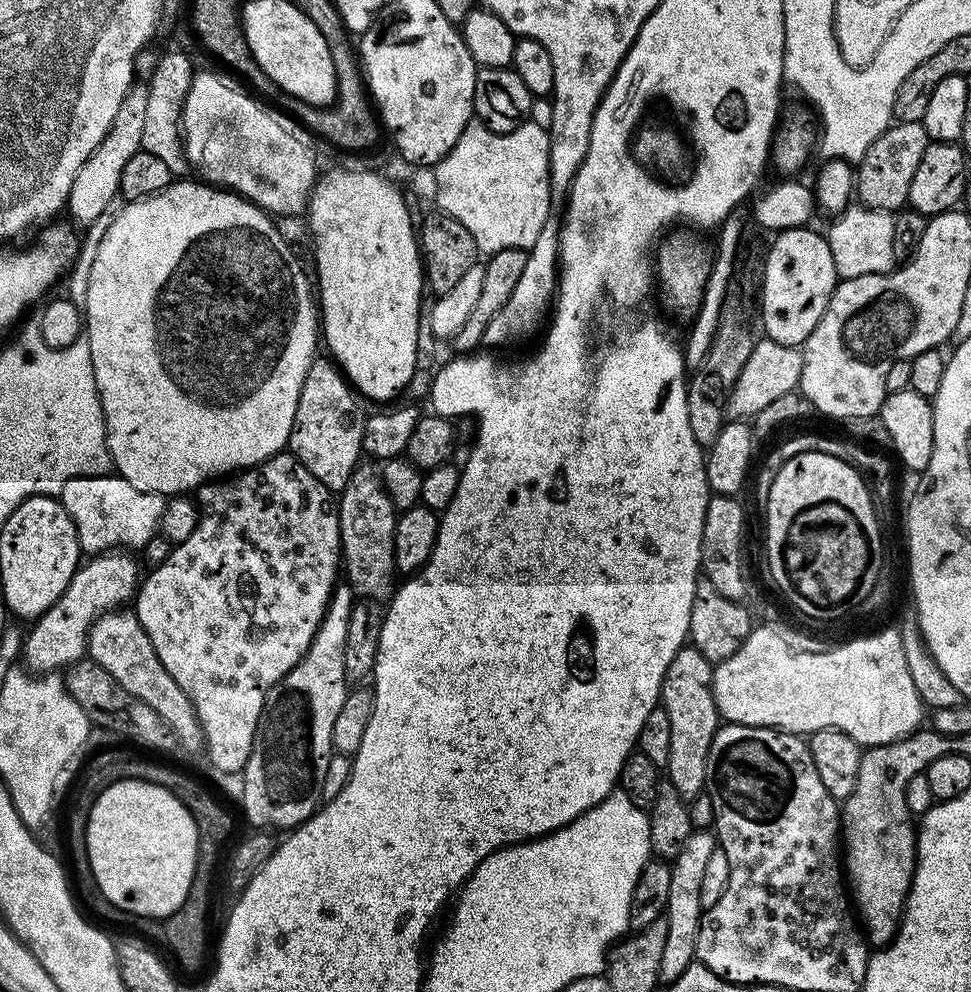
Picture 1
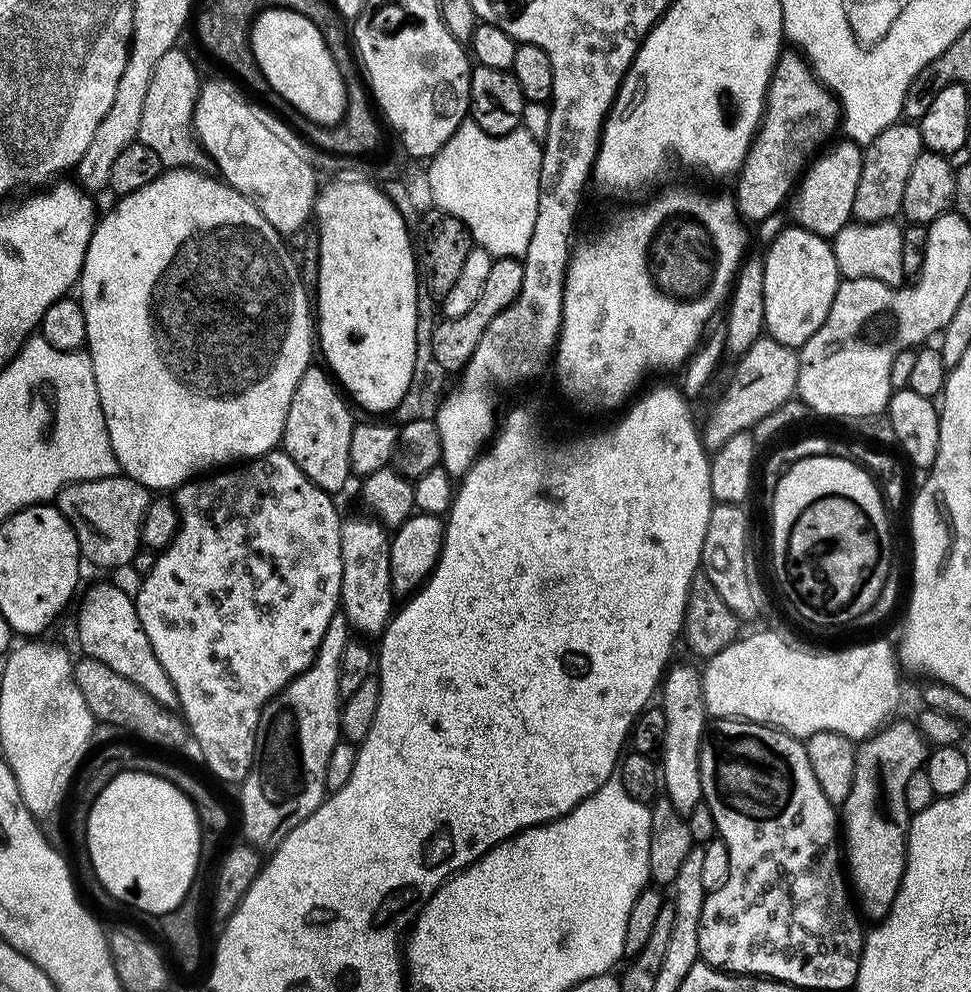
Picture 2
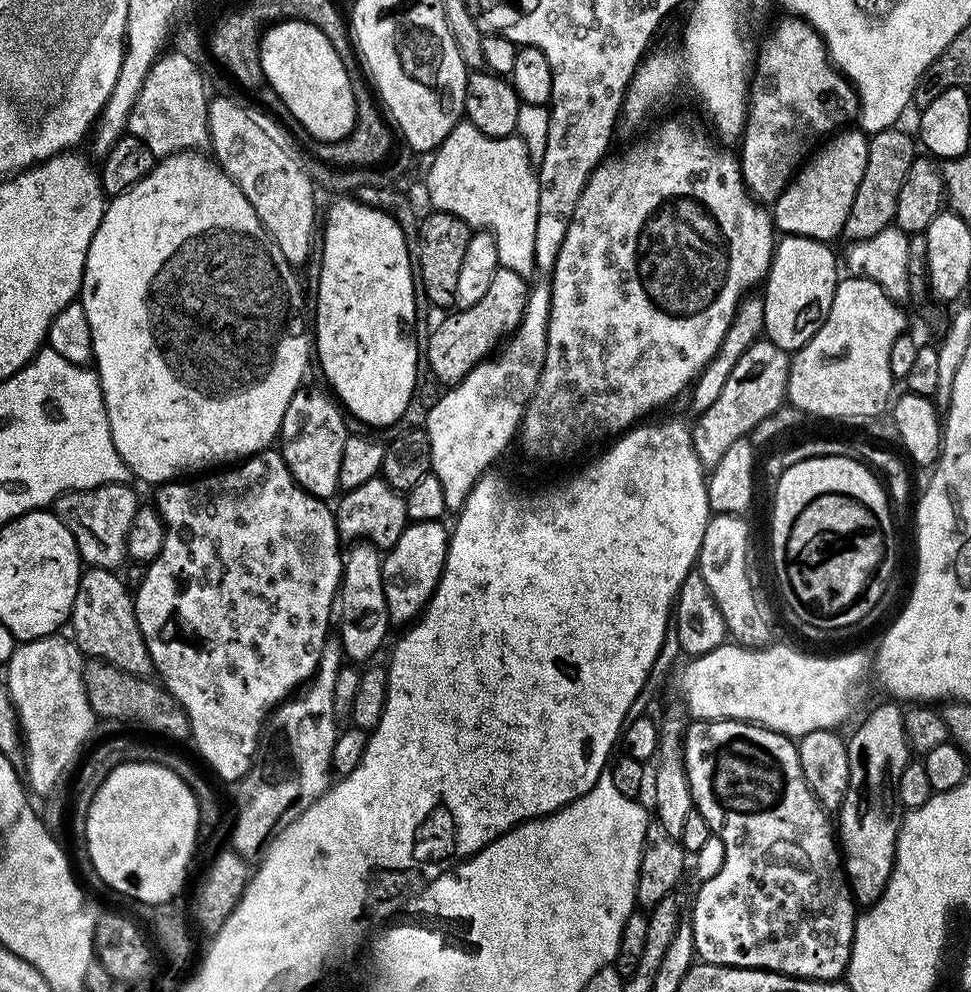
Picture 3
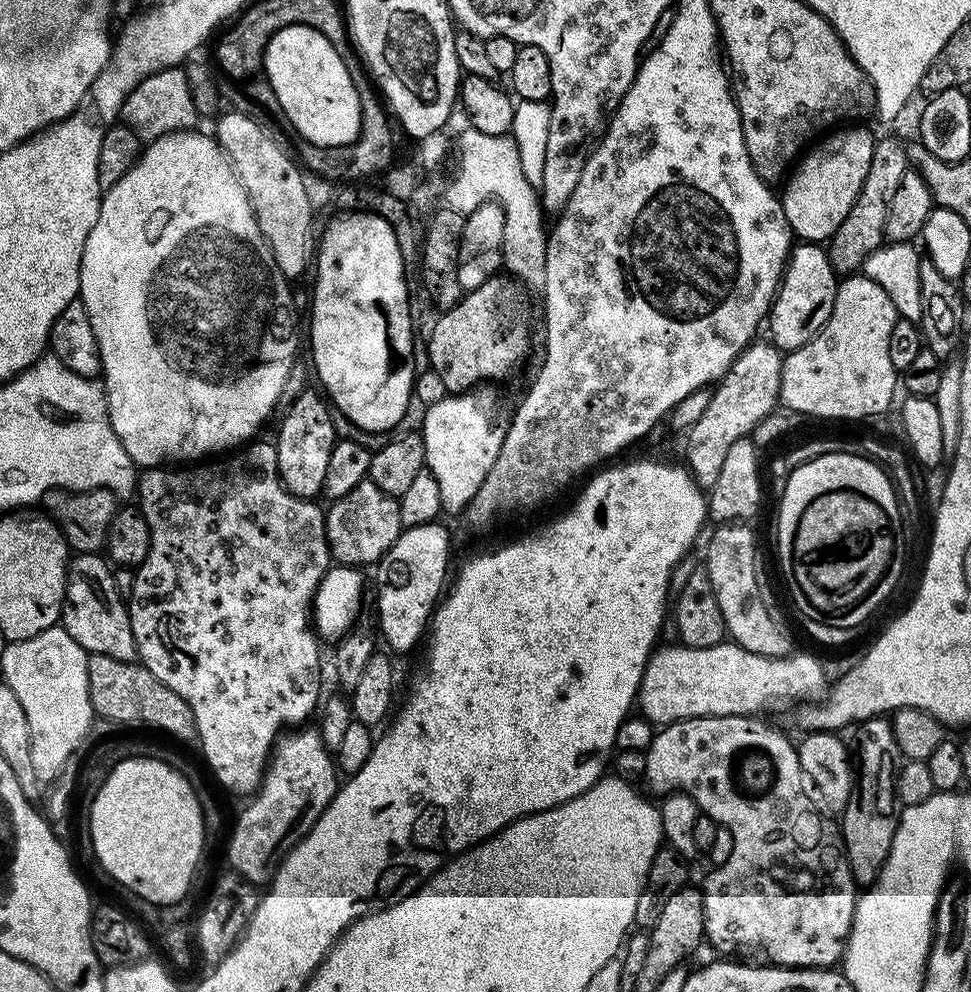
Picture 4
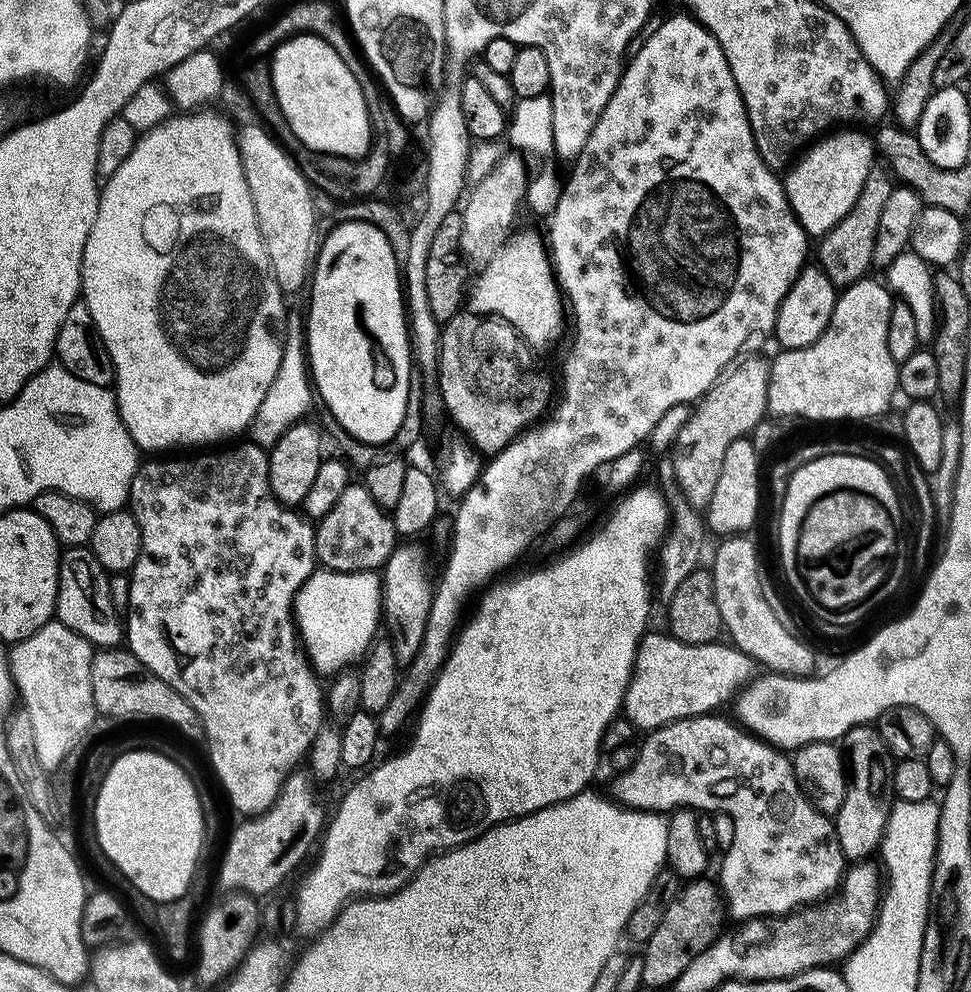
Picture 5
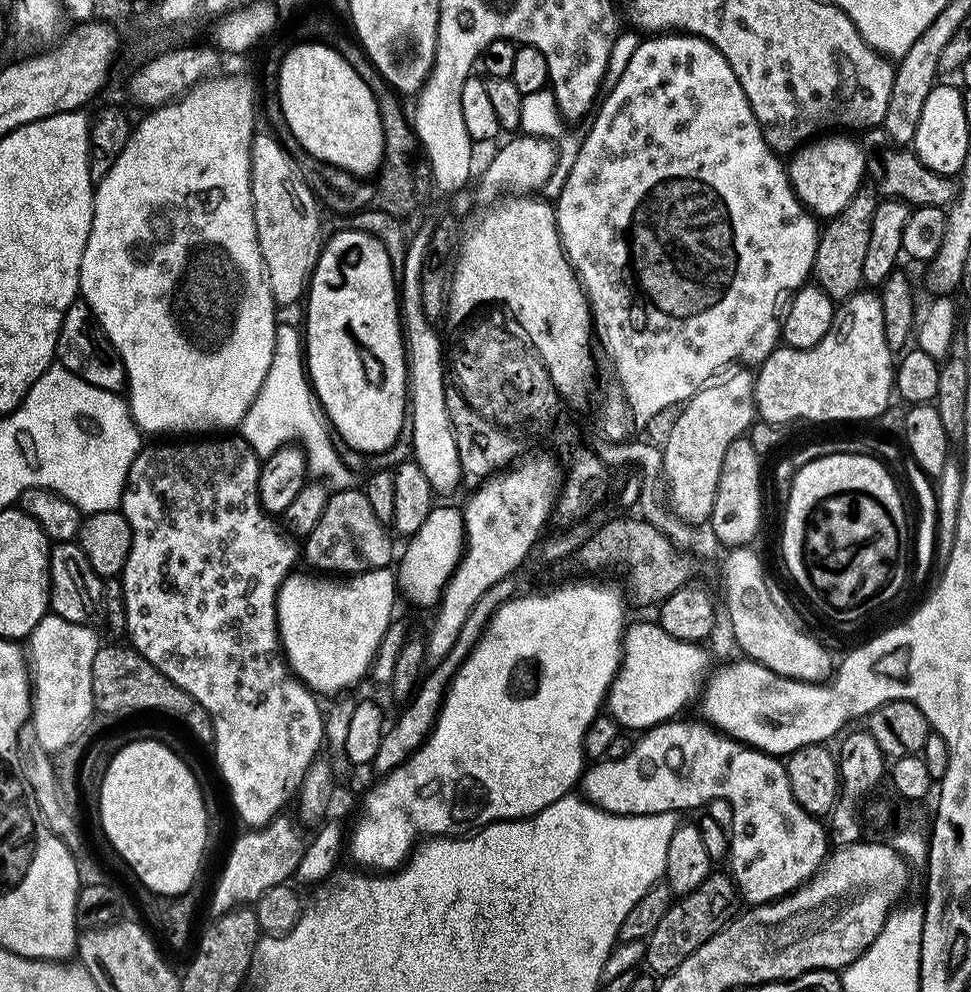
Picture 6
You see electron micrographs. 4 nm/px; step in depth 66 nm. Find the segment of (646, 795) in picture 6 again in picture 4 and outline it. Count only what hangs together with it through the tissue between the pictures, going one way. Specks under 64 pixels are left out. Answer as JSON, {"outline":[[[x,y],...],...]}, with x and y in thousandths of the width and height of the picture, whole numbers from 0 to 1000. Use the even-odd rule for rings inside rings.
{"outline":[[[716,722],[710,726],[696,726],[685,730],[671,743],[671,751],[665,759],[663,786],[679,800],[692,800],[699,796],[713,803],[724,822],[730,823],[738,832],[752,837],[756,845],[756,857],[752,857],[750,870],[734,874],[729,888],[723,891],[725,900],[725,942],[737,951],[742,960],[780,960],[788,964],[788,969],[808,976],[847,976],[856,977],[864,973],[873,954],[873,944],[877,941],[877,926],[882,920],[884,892],[877,883],[877,874],[873,872],[873,863],[869,860],[869,844],[866,836],[861,835],[856,826],[846,823],[844,818],[834,808],[828,795],[828,781],[824,775],[824,759],[819,749],[815,750],[799,734],[789,727],[773,722]]]}

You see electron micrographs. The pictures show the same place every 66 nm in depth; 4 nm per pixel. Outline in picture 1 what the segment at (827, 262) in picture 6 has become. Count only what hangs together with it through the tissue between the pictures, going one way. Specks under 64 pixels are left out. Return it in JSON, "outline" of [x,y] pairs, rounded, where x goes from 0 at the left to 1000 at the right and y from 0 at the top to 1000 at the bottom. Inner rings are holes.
{"outline":[[[949,123],[920,124],[892,151],[892,155],[884,163],[881,170],[880,198],[892,210],[924,215],[935,205],[937,182],[945,171],[945,163],[950,163],[950,155],[954,155],[954,147],[958,144],[952,126]]]}

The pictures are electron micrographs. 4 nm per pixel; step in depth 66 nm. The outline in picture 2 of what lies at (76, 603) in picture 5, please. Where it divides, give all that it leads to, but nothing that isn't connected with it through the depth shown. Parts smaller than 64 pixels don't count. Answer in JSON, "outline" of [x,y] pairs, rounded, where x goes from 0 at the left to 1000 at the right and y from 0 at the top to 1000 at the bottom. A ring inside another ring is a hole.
{"outline":[[[107,589],[88,599],[82,618],[78,621],[78,641],[82,644],[87,661],[113,671],[113,675],[117,675],[117,679],[126,679],[126,683],[134,683],[138,692],[150,696],[150,700],[154,700],[154,704],[167,713],[182,713],[179,688],[175,688],[171,675],[167,675],[167,667],[163,667],[163,659],[159,659],[154,643],[150,643],[150,635],[146,635],[146,627],[142,627],[140,606],[122,590]]]}

